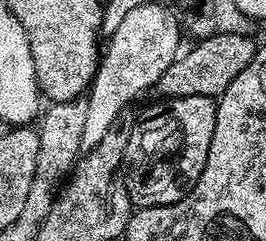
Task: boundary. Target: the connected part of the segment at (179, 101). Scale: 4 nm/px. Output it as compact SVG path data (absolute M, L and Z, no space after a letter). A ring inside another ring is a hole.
M182 96L161 101L152 114L148 114L139 123L133 125L126 165L122 170L124 187L132 197L133 207L165 206L182 200L194 188L198 176L206 168L206 156L210 152L210 139L214 137L216 102L206 96Z

